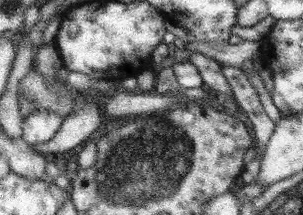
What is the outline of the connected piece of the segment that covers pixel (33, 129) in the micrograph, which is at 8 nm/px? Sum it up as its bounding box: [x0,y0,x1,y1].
[23,110,67,147]

